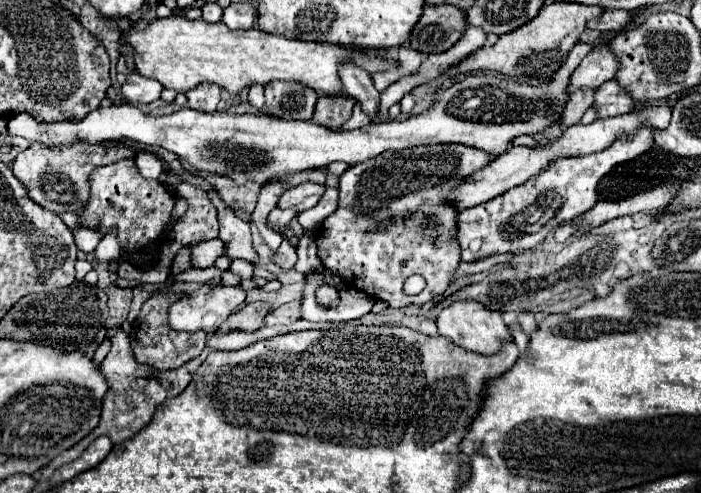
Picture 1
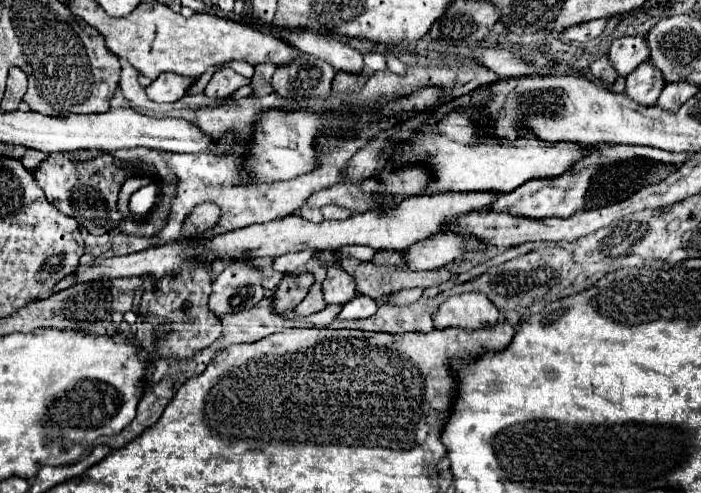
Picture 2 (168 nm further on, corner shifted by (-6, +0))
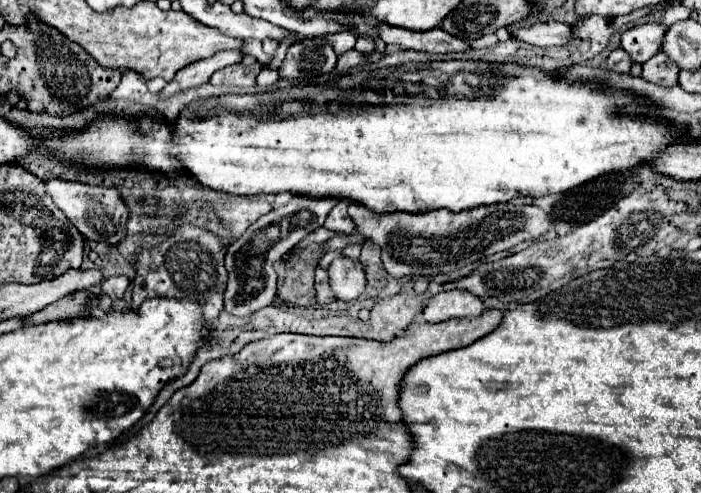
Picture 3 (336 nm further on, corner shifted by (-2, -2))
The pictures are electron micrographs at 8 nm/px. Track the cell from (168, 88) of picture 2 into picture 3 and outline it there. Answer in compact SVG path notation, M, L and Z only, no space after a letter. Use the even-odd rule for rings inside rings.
M223 50L223 52L217 52L215 56L211 56L207 60L199 60L195 64L189 64L175 74L175 78L165 86L165 90L159 96L169 98L177 90L187 90L187 88L205 84L205 82L209 82L213 72L217 72L229 64L239 64L243 60L243 56L245 54L241 50Z

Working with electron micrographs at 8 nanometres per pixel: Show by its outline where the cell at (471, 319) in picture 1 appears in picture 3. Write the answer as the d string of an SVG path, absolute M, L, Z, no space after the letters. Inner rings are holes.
M449 290L449 292L439 292L435 294L425 310L423 318L427 322L443 322L451 318L467 318L467 316L479 316L485 312L485 304L471 292L467 290Z

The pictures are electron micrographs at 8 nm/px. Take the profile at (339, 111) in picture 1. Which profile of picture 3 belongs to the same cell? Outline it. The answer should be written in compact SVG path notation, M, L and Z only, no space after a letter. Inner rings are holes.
M351 50L343 56L339 56L339 62L337 62L337 70L353 70L355 66L359 66L363 62L363 54L357 52L357 50Z

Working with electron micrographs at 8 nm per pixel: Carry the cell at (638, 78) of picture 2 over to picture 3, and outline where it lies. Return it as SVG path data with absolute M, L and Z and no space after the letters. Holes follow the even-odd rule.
M663 52L655 54L651 60L643 64L641 78L659 86L675 86L679 76L679 66Z

